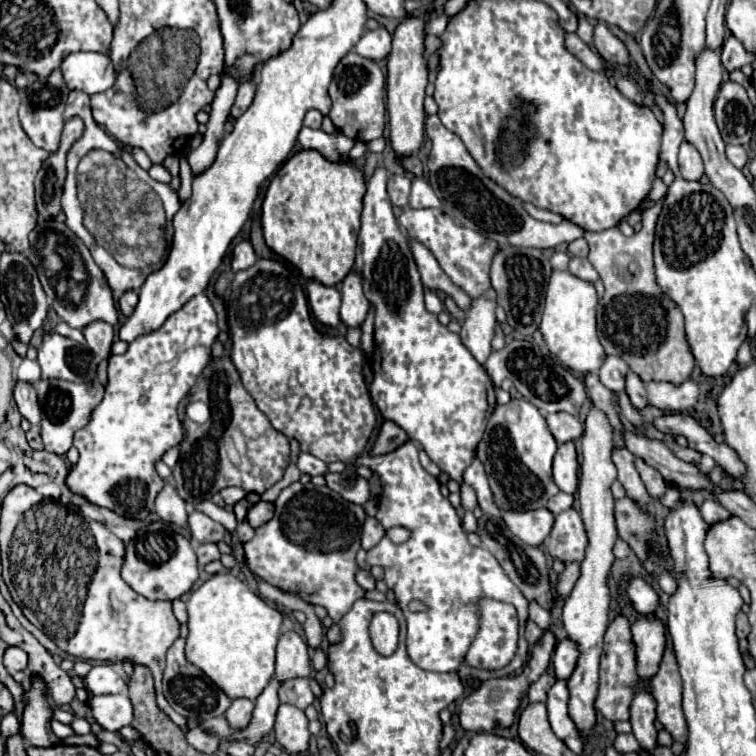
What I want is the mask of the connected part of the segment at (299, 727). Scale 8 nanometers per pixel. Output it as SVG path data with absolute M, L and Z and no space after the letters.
M281 704L275 720L275 738L289 754L305 754L309 750L309 720L301 708Z

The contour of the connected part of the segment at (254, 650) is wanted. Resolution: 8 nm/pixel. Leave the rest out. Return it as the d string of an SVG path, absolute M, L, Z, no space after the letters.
M229 572L213 574L187 600L187 660L201 668L229 698L255 700L275 672L275 648L283 616Z

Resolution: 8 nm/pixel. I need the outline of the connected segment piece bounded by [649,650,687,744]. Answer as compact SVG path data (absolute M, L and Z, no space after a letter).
M665 650L659 672L651 680L649 690L657 702L657 720L673 736L673 740L685 744L687 724L681 710L681 678L671 650Z

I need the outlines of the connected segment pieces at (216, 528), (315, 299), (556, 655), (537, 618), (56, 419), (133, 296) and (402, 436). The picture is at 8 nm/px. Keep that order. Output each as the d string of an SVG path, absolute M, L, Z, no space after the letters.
M197 510L189 514L189 530L197 542L219 542L225 536L225 528L219 522Z
M309 280L307 282L307 300L309 300L311 312L317 322L339 328L341 334L345 332L345 326L339 320L341 294L337 288L327 288L325 284L319 284L319 280Z
M565 638L557 644L553 652L553 670L557 678L569 678L571 672L575 670L575 664L579 660L579 644L575 640Z
M531 604L529 606L529 618L541 628L541 630L551 630L553 626L553 618L547 610L543 610L539 604Z
M39 380L35 390L41 404L41 440L45 444L45 450L65 454L71 448L73 434L89 422L91 410L101 402L103 384L97 380L91 384L75 384L67 380Z
M129 290L129 292L125 292L125 294L121 296L121 300L119 300L119 308L121 308L121 312L123 312L125 316L131 316L131 312L135 312L135 304L137 304L137 302L139 302L137 292Z
M385 422L385 424L381 426L381 432L379 432L379 436L377 436L377 442L375 442L371 454L377 456L377 454L393 452L393 450L397 450L401 444L405 444L407 440L409 440L409 436L407 436L407 432L403 432L403 428L399 428L399 426L393 424L393 422Z

